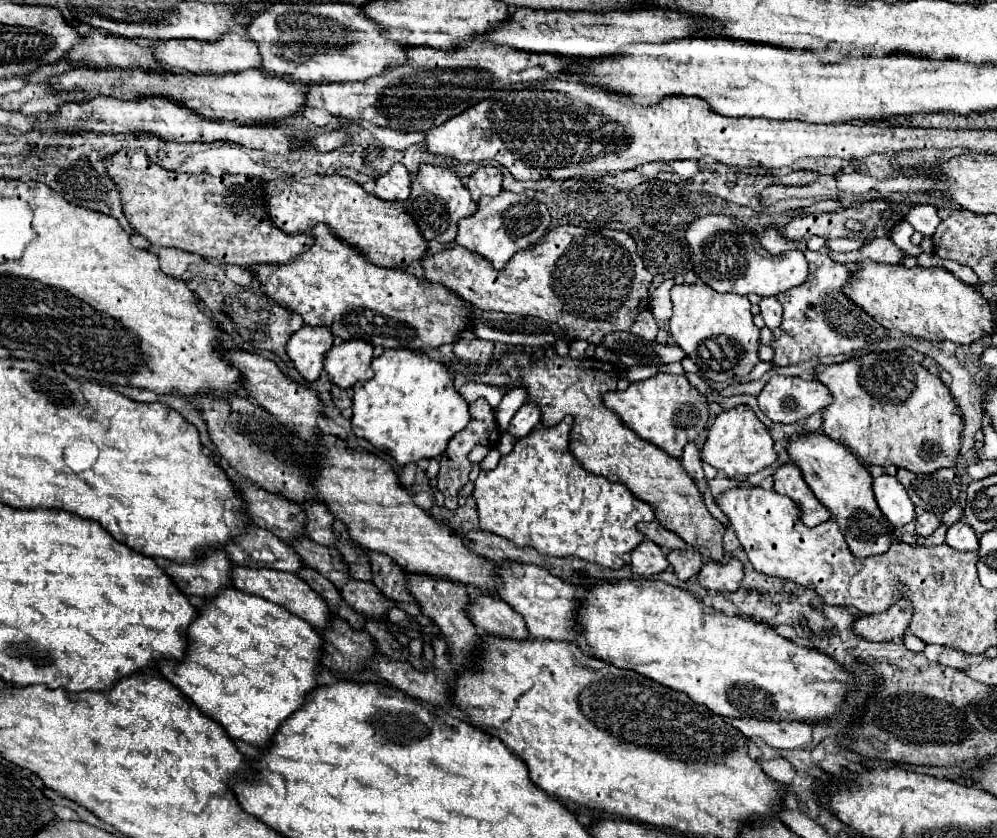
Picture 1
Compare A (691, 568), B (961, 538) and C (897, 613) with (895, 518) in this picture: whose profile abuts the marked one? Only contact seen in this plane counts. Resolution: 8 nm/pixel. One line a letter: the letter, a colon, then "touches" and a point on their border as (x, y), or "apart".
A: apart
B: apart
C: apart

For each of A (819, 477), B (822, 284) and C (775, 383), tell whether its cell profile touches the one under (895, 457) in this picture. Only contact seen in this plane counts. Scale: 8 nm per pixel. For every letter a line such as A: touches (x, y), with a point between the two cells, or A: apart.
A: touches (845, 446)
B: touches (865, 353)
C: touches (828, 391)

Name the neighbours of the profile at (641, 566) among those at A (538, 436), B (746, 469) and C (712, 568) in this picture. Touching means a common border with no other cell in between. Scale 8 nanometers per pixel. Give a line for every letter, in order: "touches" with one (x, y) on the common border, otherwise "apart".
A: touches (636, 546)
B: apart
C: apart

